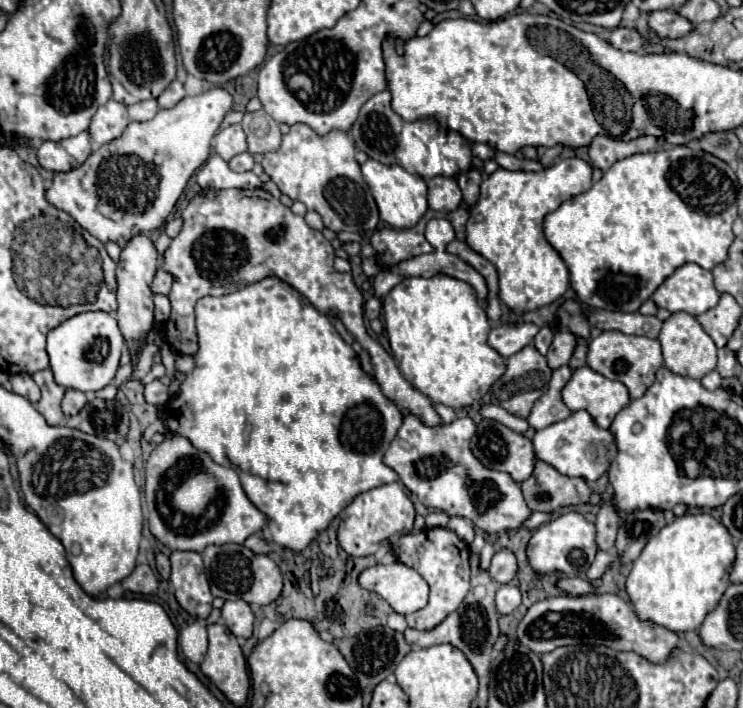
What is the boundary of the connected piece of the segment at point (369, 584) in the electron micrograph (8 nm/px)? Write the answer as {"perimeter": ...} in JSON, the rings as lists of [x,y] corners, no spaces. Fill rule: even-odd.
{"perimeter":[[[400,562],[376,564],[358,578],[360,586],[380,594],[394,612],[408,616],[428,604],[428,582],[416,570]]]}

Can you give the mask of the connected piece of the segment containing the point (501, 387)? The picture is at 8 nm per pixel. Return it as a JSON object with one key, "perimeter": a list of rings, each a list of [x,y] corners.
{"perimeter":[[[526,346],[518,354],[514,354],[506,360],[504,376],[492,386],[492,398],[502,408],[506,408],[510,414],[514,414],[518,418],[528,418],[532,404],[546,392],[550,376],[552,376],[552,370],[548,368],[546,358],[534,346]]]}

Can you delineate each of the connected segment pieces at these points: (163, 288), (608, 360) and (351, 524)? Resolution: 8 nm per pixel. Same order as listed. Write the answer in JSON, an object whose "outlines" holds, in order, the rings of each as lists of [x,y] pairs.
{"outlines":[[[[160,268],[156,272],[156,276],[154,276],[154,282],[150,284],[150,290],[154,294],[168,294],[170,292],[170,286],[172,286],[172,276]]],[[[618,330],[602,332],[590,340],[588,366],[610,380],[622,382],[628,388],[630,398],[640,398],[652,386],[654,374],[662,366],[660,342],[652,340],[652,338],[644,338],[644,336],[628,336]]],[[[384,484],[356,496],[352,504],[344,508],[342,522],[338,526],[338,542],[348,556],[370,556],[380,548],[380,542],[386,542],[394,534],[408,534],[414,526],[414,518],[416,512],[412,500],[406,496],[402,484]]]]}

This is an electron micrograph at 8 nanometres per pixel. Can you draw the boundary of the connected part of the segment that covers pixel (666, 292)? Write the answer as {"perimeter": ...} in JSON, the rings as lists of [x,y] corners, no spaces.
{"perimeter":[[[684,264],[662,282],[652,294],[652,300],[658,308],[666,308],[668,312],[688,312],[698,316],[714,308],[720,294],[714,288],[714,278],[708,270],[698,264]]]}

